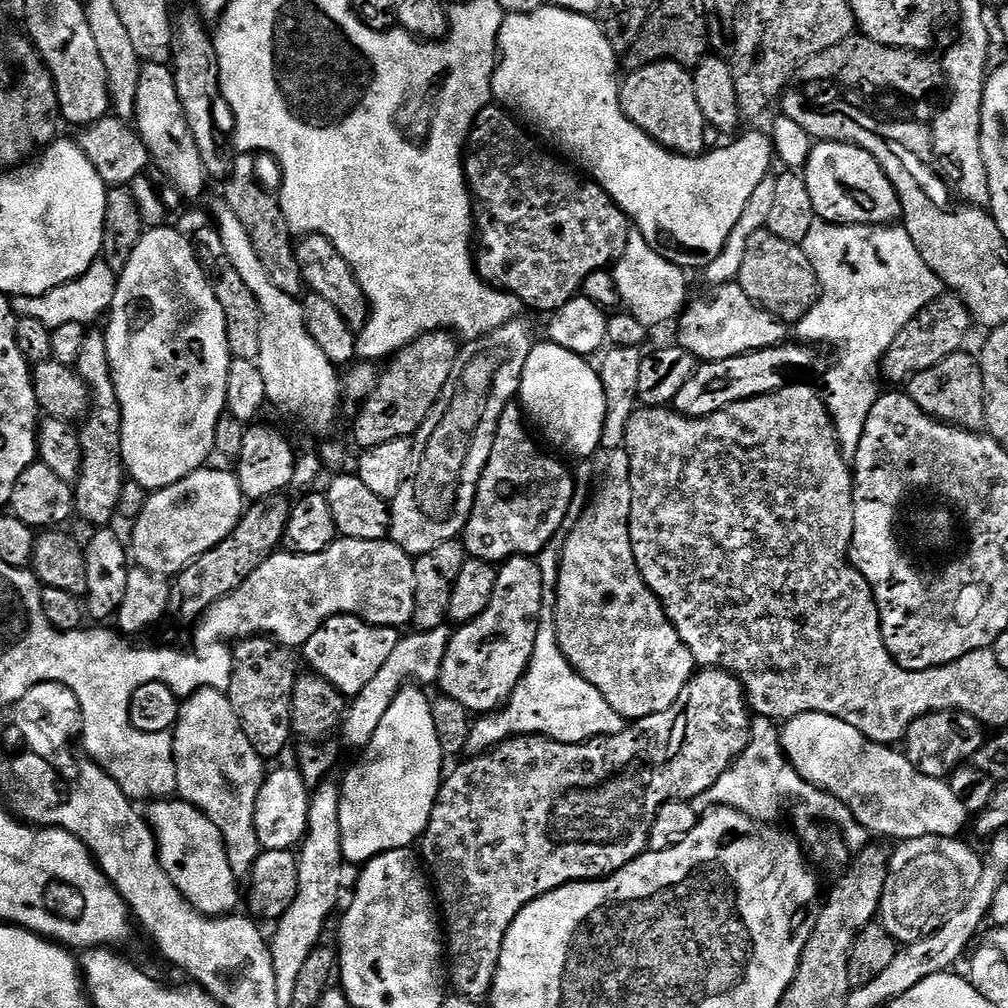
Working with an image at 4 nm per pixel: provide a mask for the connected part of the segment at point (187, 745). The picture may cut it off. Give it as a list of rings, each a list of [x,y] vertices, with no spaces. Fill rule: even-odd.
[[[198,689],[181,703],[172,741],[172,758],[176,762],[176,792],[179,799],[204,812],[206,818],[218,826],[234,874],[237,878],[247,877],[262,851],[256,829],[256,799],[264,785],[266,761],[254,750],[254,746],[250,746],[250,738],[246,738],[238,722],[238,714],[227,691]]]

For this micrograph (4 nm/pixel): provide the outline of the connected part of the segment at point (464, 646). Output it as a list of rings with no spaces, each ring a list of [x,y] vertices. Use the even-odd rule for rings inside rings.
[[[511,556],[499,565],[494,582],[494,598],[490,606],[482,610],[478,618],[459,627],[448,644],[446,658],[442,664],[438,688],[443,695],[462,702],[473,714],[487,714],[503,708],[512,697],[512,692],[524,676],[530,658],[534,654],[534,642],[538,638],[540,622],[545,615],[544,609],[544,572],[530,556]]]

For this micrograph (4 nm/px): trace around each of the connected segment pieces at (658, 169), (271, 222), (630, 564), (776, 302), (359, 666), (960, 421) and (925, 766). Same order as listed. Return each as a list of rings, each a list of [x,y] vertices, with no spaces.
[[[545,6],[536,12],[513,12],[505,15],[504,25],[501,27],[499,36],[499,63],[495,67],[495,80],[493,82],[495,99],[505,109],[515,110],[517,113],[524,112],[525,117],[523,116],[523,119],[529,125],[532,123],[550,143],[560,144],[561,150],[565,152],[563,155],[575,167],[578,167],[583,173],[586,173],[591,179],[596,181],[600,187],[605,188],[611,194],[613,202],[627,213],[629,219],[635,224],[637,231],[640,231],[649,243],[655,245],[661,255],[682,269],[691,270],[691,268],[697,268],[697,270],[703,270],[708,267],[710,262],[714,262],[722,254],[722,250],[726,246],[726,242],[730,238],[738,218],[742,218],[742,214],[751,202],[752,196],[758,190],[758,186],[762,181],[769,179],[770,173],[768,171],[772,168],[772,140],[768,136],[763,136],[760,132],[748,132],[741,140],[736,140],[733,144],[726,145],[725,148],[716,148],[713,152],[708,150],[698,156],[683,156],[680,153],[673,152],[671,148],[649,136],[643,128],[638,127],[624,113],[624,107],[620,105],[622,80],[619,75],[616,77],[618,53],[612,47],[608,33],[604,31],[603,23],[599,19],[592,19],[596,18],[583,12],[570,12],[567,8],[555,6]]]
[[[240,154],[230,164],[228,180],[228,196],[244,225],[251,234],[254,248],[258,250],[258,258],[262,258],[262,266],[266,266],[266,274],[274,281],[274,286],[286,294],[299,297],[305,291],[306,285],[302,278],[302,270],[298,266],[294,233],[288,227],[288,220],[284,216],[284,209],[280,207],[279,199],[272,196],[256,181],[256,160],[252,154]]]
[[[616,450],[609,456],[612,457],[608,460],[608,473],[604,476],[604,485],[601,486],[596,501],[585,510],[584,517],[573,526],[572,533],[568,537],[566,537],[567,535],[563,537],[563,540],[565,539],[564,549],[560,552],[560,569],[556,572],[556,609],[554,609],[554,615],[560,649],[565,658],[572,663],[572,668],[579,676],[586,678],[586,682],[590,682],[590,686],[594,686],[598,690],[598,694],[602,694],[602,698],[606,698],[606,702],[610,702],[610,706],[614,706],[614,710],[618,710],[618,714],[624,716],[625,721],[635,722],[646,718],[650,714],[662,714],[662,710],[670,710],[670,706],[674,706],[674,702],[678,702],[678,694],[682,694],[682,690],[697,671],[698,665],[696,659],[692,657],[691,650],[684,645],[678,630],[669,620],[667,613],[664,612],[660,599],[650,590],[650,586],[642,578],[642,574],[638,570],[638,562],[634,558],[632,539],[630,538],[630,530],[632,529],[630,474],[632,471],[630,470],[628,453],[623,450]]]
[[[767,230],[755,232],[746,246],[746,258],[742,258],[739,286],[760,308],[788,326],[799,324],[804,315],[816,304],[820,295],[820,283],[806,258],[803,247],[778,238]]]
[[[335,616],[327,620],[309,638],[308,643],[303,645],[302,656],[315,675],[326,678],[342,695],[349,698],[358,695],[366,690],[366,685],[382,666],[386,666],[386,660],[390,654],[394,654],[394,646],[398,646],[401,633],[395,628],[367,624],[357,616]]]
[[[968,350],[955,352],[950,358],[938,362],[938,366],[914,374],[906,385],[906,395],[918,402],[927,416],[934,416],[955,428],[978,432],[987,425],[988,398],[984,395],[984,375],[977,357],[973,353],[971,356]]]
[[[927,712],[910,726],[902,741],[902,748],[909,762],[922,774],[944,780],[951,777],[956,769],[965,767],[974,754],[984,749],[984,732],[985,725],[965,712]]]

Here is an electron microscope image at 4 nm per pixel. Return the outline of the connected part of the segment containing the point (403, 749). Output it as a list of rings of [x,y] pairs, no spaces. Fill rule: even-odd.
[[[405,686],[404,689],[394,698],[394,702],[390,704],[390,710],[386,710],[386,718],[382,718],[381,725],[378,730],[374,732],[374,738],[368,744],[367,748],[363,749],[362,756],[364,760],[360,760],[348,773],[345,774],[344,780],[340,784],[340,825],[342,826],[342,850],[344,851],[345,861],[349,864],[363,866],[376,856],[382,855],[383,852],[390,850],[398,850],[399,848],[406,848],[416,843],[423,837],[428,819],[432,813],[432,807],[436,801],[436,795],[442,783],[442,777],[445,775],[446,757],[442,746],[438,742],[438,730],[434,730],[434,714],[432,713],[432,706],[430,703],[430,696],[427,696],[425,689],[420,686]]]

